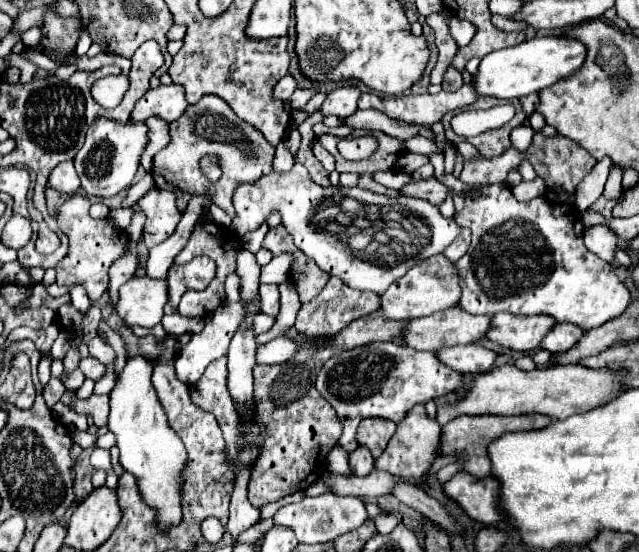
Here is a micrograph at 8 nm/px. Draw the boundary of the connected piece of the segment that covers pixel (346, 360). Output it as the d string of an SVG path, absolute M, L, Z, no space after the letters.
M393 341L369 343L359 349L333 355L317 375L317 391L329 401L343 425L339 445L343 445L349 453L357 447L355 433L361 419L381 417L399 423L399 419L403 419L415 403L427 403L429 399L443 397L449 391L459 389L461 383L463 377L439 363L435 353L415 351Z

